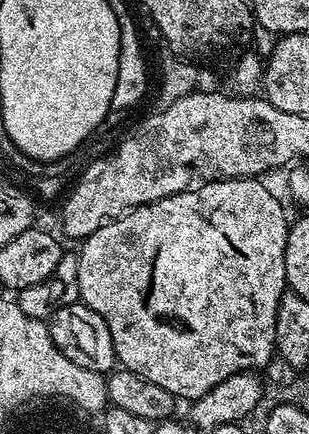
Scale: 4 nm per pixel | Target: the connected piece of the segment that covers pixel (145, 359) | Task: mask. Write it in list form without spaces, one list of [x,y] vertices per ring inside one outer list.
[[[226,177],[226,178],[225,178],[225,180],[223,180],[223,181],[207,181],[207,182],[205,182],[205,184],[204,184],[204,185],[199,185],[199,186],[196,186],[196,187],[194,187],[194,188],[191,188],[191,189],[188,189],[188,190],[187,190],[187,191],[183,191],[183,192],[182,192],[182,193],[176,193],[176,194],[175,194],[175,195],[171,195],[171,196],[170,196],[170,197],[164,197],[164,198],[163,198],[163,199],[159,199],[159,200],[158,200],[158,201],[153,201],[153,202],[151,202],[151,204],[150,204],[150,205],[141,205],[141,206],[139,206],[139,208],[138,208],[138,209],[131,209],[131,210],[129,210],[129,212],[127,212],[127,213],[124,213],[124,215],[123,215],[123,216],[122,216],[122,217],[116,217],[116,218],[115,218],[115,219],[114,219],[114,221],[108,221],[108,222],[107,222],[107,224],[105,224],[105,225],[104,225],[104,226],[103,226],[103,227],[99,227],[99,231],[95,231],[95,232],[94,232],[94,233],[92,233],[92,235],[91,235],[91,236],[90,236],[90,237],[87,237],[87,238],[84,238],[84,240],[82,240],[82,241],[81,241],[81,242],[80,242],[80,245],[81,245],[81,249],[80,249],[80,248],[79,248],[79,252],[78,252],[78,253],[77,253],[77,262],[78,262],[78,263],[79,263],[79,291],[80,291],[80,292],[81,292],[81,295],[80,295],[80,298],[79,298],[79,301],[80,301],[80,304],[83,304],[83,305],[85,305],[85,306],[87,306],[87,308],[88,308],[88,309],[90,309],[90,310],[91,310],[91,311],[95,311],[95,315],[99,315],[99,316],[100,316],[100,317],[101,317],[101,318],[102,318],[102,319],[103,319],[103,323],[107,323],[107,331],[111,331],[111,339],[112,339],[112,340],[113,340],[113,342],[114,342],[114,343],[115,343],[115,351],[116,351],[116,352],[117,352],[117,359],[118,359],[118,362],[120,362],[120,364],[121,364],[121,365],[122,365],[122,366],[124,366],[124,368],[127,368],[127,369],[130,369],[130,370],[131,370],[131,371],[135,371],[135,375],[143,375],[143,379],[151,379],[151,383],[156,383],[156,385],[157,385],[157,386],[159,386],[159,387],[163,387],[163,391],[167,391],[167,392],[168,392],[168,393],[169,393],[169,394],[171,394],[171,395],[172,395],[172,396],[173,396],[173,397],[174,397],[174,398],[175,398],[175,399],[181,399],[181,397],[186,397],[186,399],[187,399],[187,400],[186,400],[186,402],[189,402],[189,403],[192,403],[192,402],[194,402],[194,401],[196,401],[196,400],[197,400],[197,398],[198,398],[198,397],[202,397],[202,396],[203,396],[203,395],[207,395],[207,391],[211,391],[211,387],[216,387],[216,385],[217,385],[217,384],[218,384],[218,383],[223,383],[223,379],[231,379],[231,375],[235,375],[235,374],[236,374],[236,373],[248,373],[248,372],[250,372],[250,371],[261,371],[261,368],[263,368],[263,367],[264,367],[264,365],[265,365],[265,364],[267,364],[267,363],[268,363],[268,361],[269,361],[269,360],[271,360],[271,359],[272,359],[272,360],[274,360],[274,357],[275,357],[275,350],[276,350],[276,347],[277,347],[277,340],[276,340],[276,339],[275,339],[275,315],[276,315],[276,314],[277,314],[277,312],[278,312],[278,311],[279,311],[279,299],[280,299],[280,298],[281,298],[281,297],[282,297],[282,295],[284,295],[284,294],[285,294],[285,292],[286,292],[286,291],[287,291],[287,286],[286,286],[286,284],[285,284],[285,252],[286,252],[286,251],[287,251],[287,235],[288,235],[288,234],[289,234],[289,227],[290,227],[290,224],[291,224],[291,221],[290,221],[290,218],[288,218],[288,219],[287,219],[287,218],[285,218],[285,209],[284,209],[284,207],[283,207],[283,206],[281,206],[281,201],[280,201],[280,199],[279,199],[279,198],[277,198],[277,197],[276,197],[276,195],[275,195],[275,194],[273,194],[273,193],[272,193],[272,191],[271,191],[271,190],[269,190],[269,189],[268,189],[268,187],[267,187],[267,186],[265,186],[265,185],[264,185],[264,183],[263,183],[263,182],[264,182],[264,180],[261,180],[261,179],[254,179],[254,178],[252,178],[252,177]]]

